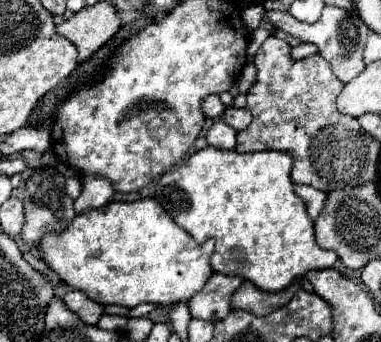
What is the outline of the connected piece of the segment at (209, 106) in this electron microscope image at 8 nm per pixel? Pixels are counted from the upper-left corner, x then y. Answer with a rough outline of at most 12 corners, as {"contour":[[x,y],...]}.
{"contour":[[209,95],[201,103],[205,117],[221,117],[225,105],[219,95]]}

